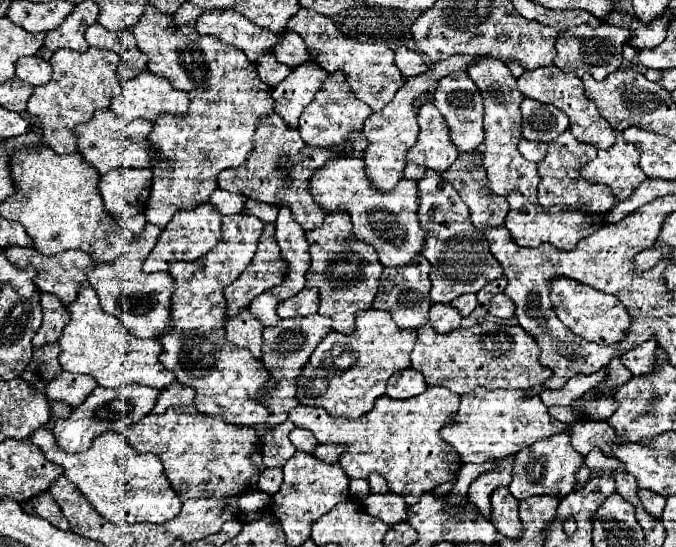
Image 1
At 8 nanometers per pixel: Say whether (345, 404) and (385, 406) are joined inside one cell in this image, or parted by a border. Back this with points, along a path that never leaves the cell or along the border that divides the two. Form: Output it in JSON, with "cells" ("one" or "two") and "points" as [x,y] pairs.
{"cells":"two","points":[[300,405],[322,407],[330,416],[336,418],[356,419],[370,412],[374,407],[375,401],[380,396],[385,395]]}

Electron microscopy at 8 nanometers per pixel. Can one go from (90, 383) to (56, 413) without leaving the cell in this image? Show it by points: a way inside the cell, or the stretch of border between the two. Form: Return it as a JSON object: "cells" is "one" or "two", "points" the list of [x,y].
{"cells":"two","points":[[47,399],[66,402],[66,404],[72,406],[73,409]]}

